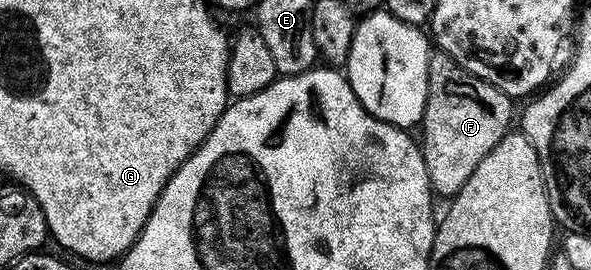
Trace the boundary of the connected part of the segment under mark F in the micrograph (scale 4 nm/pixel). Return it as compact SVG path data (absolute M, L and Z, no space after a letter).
M437 50L430 55L429 69L427 70L427 102L425 103L425 113L421 119L419 131L425 137L419 140L419 151L423 154L423 162L427 166L427 178L429 179L430 186L433 187L434 193L438 197L445 196L444 198L452 198L457 195L457 192L463 186L463 182L467 182L467 178L471 178L471 174L475 174L475 166L479 166L479 162L483 162L483 158L487 158L487 154L491 154L491 150L496 144L511 131L512 122L515 120L515 112L513 116L514 101L505 92L500 92L495 86L491 86L486 80L481 80L475 74L471 74L467 70L463 70L463 66L459 66L452 60L445 52Z

